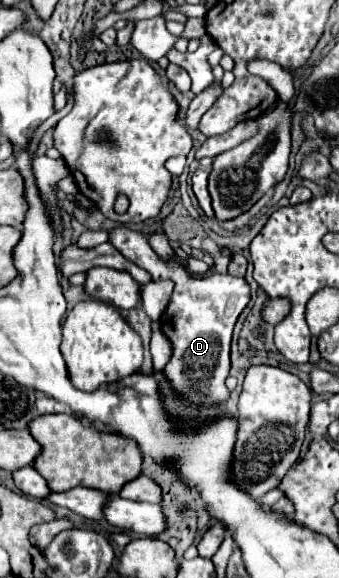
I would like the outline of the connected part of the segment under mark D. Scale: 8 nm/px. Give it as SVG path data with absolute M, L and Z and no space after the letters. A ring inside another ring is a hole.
M125 226L109 230L109 242L131 262L141 266L151 274L153 280L173 280L175 290L167 310L161 316L161 330L173 346L173 356L163 368L163 376L169 382L171 390L185 398L197 410L217 406L229 400L229 390L225 378L229 376L229 348L231 334L239 314L251 300L249 284L245 278L235 278L231 274L209 274L193 276L181 264L165 264L157 252L151 248L145 234L135 232ZM213 368L217 370L213 374Z

